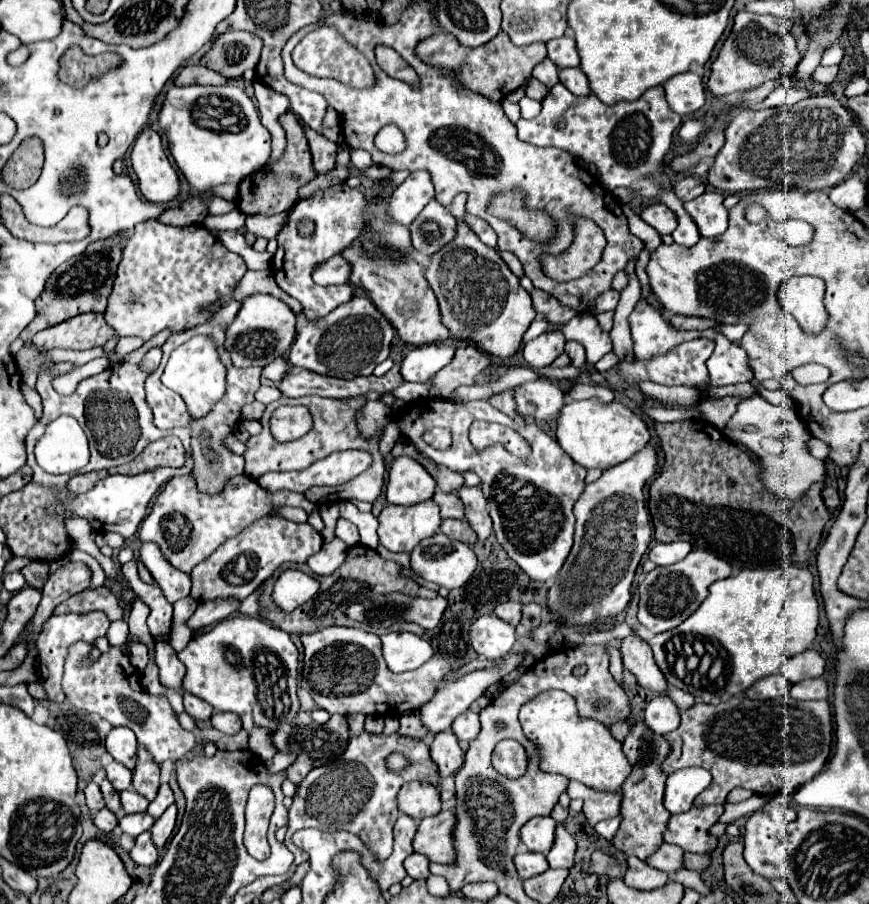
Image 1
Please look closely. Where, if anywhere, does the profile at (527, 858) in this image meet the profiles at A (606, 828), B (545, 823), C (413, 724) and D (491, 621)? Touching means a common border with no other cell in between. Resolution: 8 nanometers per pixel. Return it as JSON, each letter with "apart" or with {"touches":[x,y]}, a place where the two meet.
{"A":"apart","B":{"touches":[535,851]},"C":"apart","D":"apart"}

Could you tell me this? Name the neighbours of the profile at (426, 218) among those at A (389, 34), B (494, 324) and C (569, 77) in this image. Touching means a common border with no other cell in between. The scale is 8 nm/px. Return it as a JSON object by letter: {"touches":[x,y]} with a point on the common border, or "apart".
{"A":{"touches":[441,204]},"B":{"touches":[448,242]},"C":"apart"}

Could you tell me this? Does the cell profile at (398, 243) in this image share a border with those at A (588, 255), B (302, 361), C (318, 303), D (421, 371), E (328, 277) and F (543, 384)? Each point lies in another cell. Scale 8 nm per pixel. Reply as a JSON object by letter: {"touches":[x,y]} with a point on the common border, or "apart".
{"A":"apart","B":{"touches":[381,312]},"C":{"touches":[363,209]},"D":{"touches":[426,344]},"E":{"touches":[349,264]},"F":"apart"}

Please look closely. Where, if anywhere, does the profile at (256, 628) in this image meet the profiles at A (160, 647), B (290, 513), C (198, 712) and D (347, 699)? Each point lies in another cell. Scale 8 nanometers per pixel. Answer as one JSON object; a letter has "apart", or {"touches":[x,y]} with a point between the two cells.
{"A":{"touches":[185,670]},"B":"apart","C":{"touches":[200,698]},"D":{"touches":[299,674]}}

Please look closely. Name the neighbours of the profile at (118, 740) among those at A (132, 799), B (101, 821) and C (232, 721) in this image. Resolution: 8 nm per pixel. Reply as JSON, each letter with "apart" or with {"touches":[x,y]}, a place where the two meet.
{"A":"apart","B":"apart","C":"apart"}

